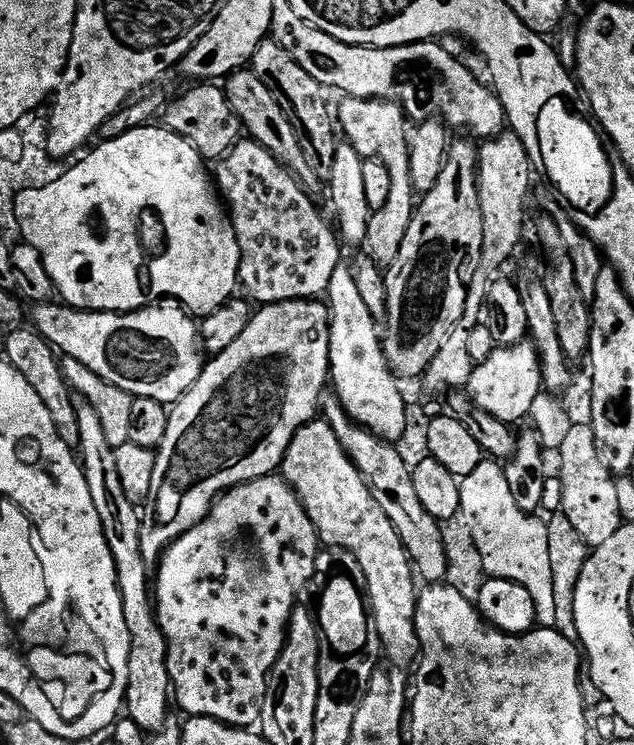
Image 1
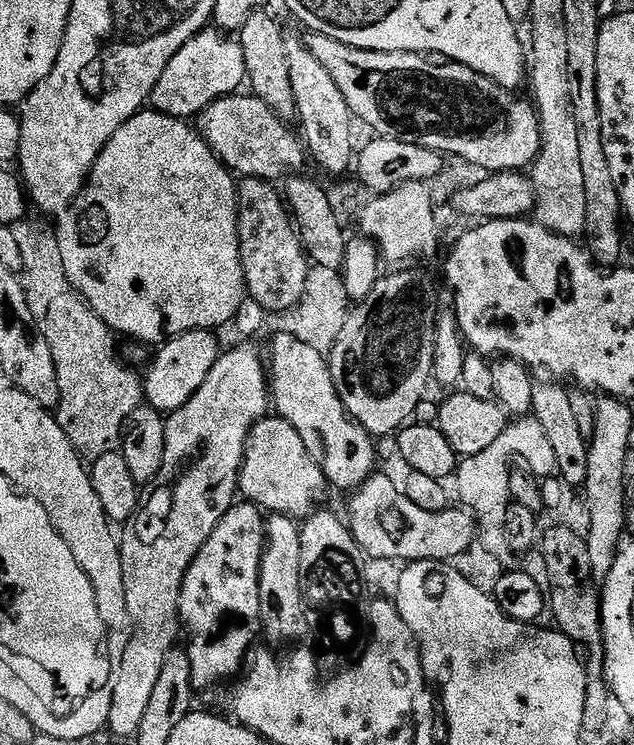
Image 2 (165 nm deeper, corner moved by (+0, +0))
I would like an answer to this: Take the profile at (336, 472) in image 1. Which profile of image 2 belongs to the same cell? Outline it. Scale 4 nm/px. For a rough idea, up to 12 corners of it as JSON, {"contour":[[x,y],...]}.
{"contour":[[283,416],[257,420],[239,495],[307,518],[329,481]]}

